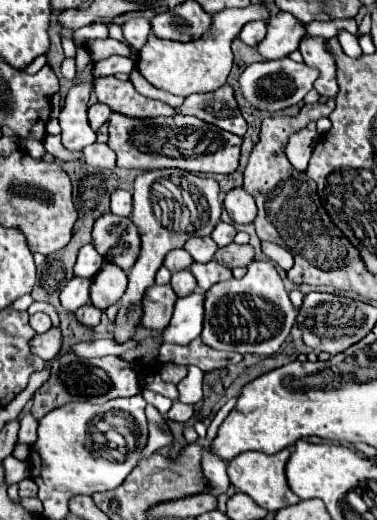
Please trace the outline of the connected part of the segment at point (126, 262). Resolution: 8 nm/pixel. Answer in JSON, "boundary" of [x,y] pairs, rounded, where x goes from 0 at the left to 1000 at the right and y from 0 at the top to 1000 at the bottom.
{"boundary":[[[297,408],[249,427],[244,469],[276,500],[313,508],[334,523],[355,512],[371,488],[371,450],[350,419],[324,419]]]}

